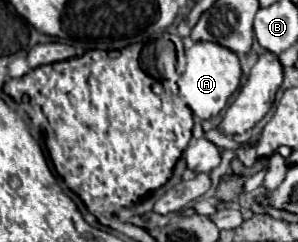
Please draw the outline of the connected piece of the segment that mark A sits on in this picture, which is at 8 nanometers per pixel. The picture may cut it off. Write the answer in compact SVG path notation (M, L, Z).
M210 41L194 43L186 51L186 71L180 83L180 99L192 109L196 117L200 119L216 117L226 107L232 93L240 87L240 77L242 77L242 69L236 53Z

